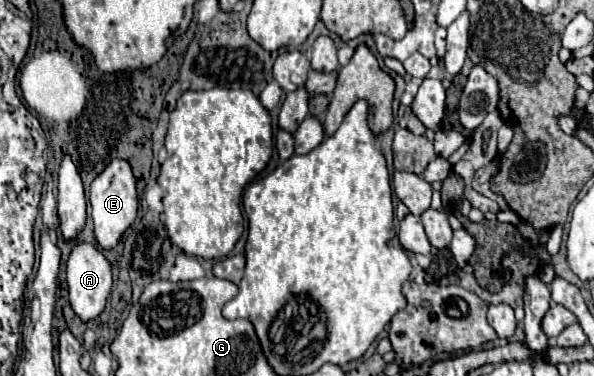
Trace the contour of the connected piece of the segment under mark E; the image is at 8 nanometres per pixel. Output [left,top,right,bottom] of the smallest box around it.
[90,158,138,248]

